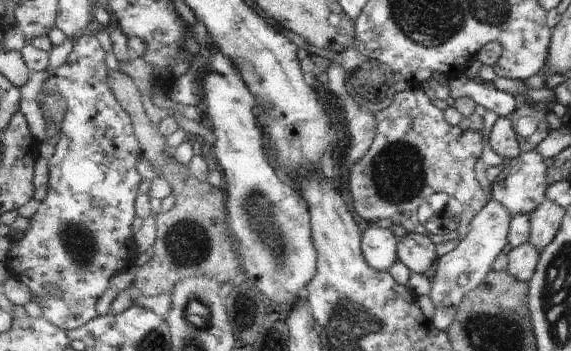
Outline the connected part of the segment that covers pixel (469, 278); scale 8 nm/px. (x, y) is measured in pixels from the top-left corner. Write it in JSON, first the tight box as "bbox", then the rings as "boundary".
{"bbox":[428,199,512,332],"boundary":[[[494,199],[490,200],[473,218],[466,238],[463,238],[454,250],[439,257],[436,274],[431,276],[431,291],[428,295],[435,307],[432,321],[438,330],[447,332],[456,318],[458,306],[464,297],[486,280],[486,276],[492,271],[494,260],[510,244],[512,219],[512,212],[506,206],[502,206],[500,202]]]}

